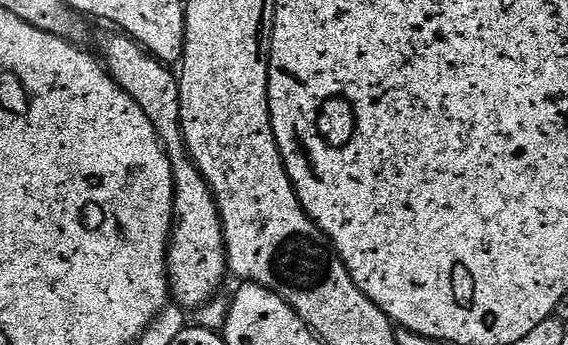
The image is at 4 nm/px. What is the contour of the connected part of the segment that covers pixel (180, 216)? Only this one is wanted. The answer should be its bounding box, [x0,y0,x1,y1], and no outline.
[101,34,229,309]

